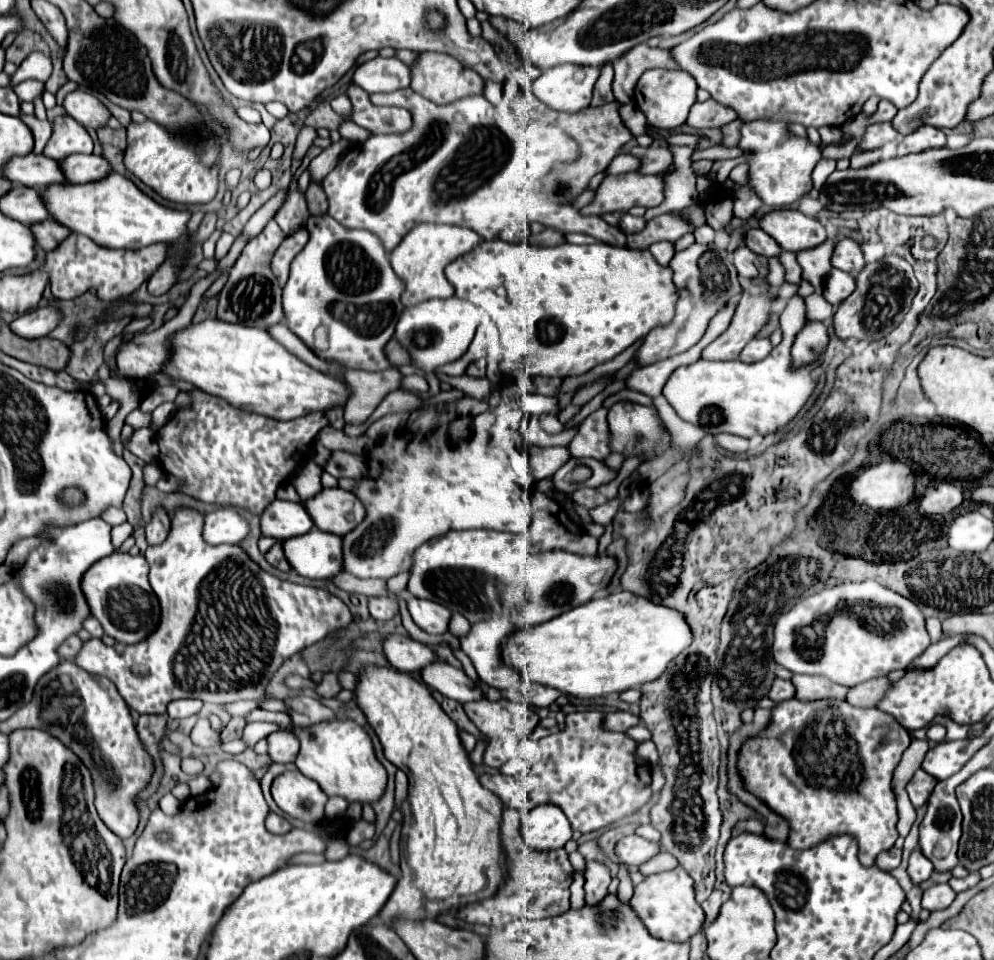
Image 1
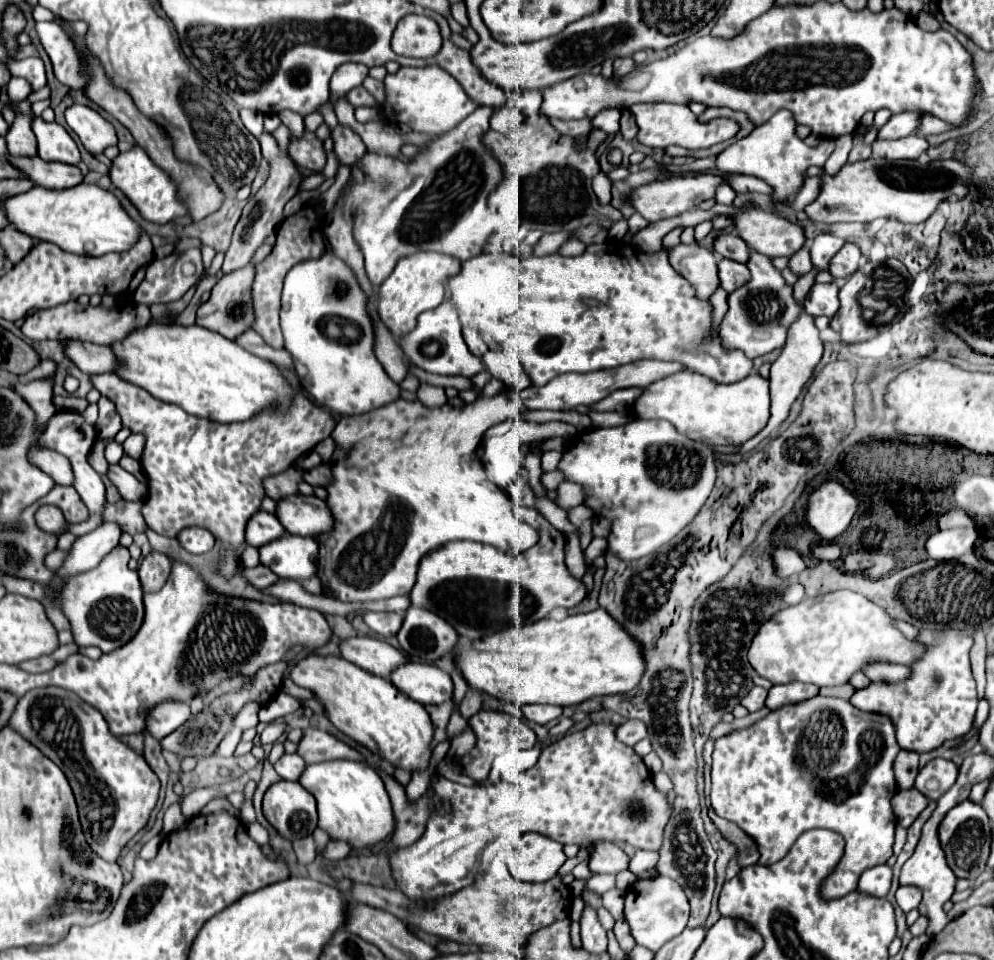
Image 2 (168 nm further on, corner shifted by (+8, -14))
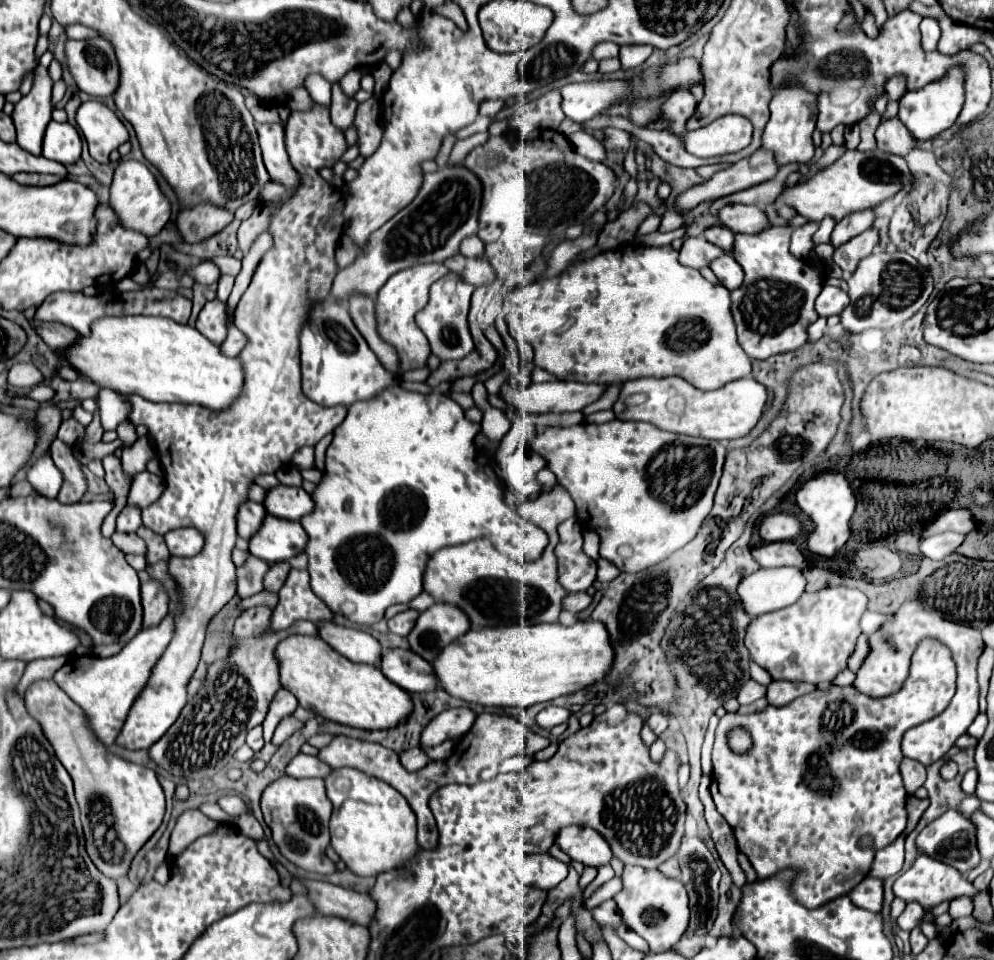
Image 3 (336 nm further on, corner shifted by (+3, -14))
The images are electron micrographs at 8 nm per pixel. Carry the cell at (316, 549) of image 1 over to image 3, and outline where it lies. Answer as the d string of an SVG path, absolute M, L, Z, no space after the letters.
M269 514L261 532L249 540L249 552L269 564L289 562L293 556L305 552L307 538L301 524L287 524L287 520L275 520Z

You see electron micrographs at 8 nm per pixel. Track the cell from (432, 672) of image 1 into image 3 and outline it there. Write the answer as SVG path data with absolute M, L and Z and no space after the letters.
M395 648L383 652L381 670L393 684L407 692L431 692L439 688L433 666L409 650Z

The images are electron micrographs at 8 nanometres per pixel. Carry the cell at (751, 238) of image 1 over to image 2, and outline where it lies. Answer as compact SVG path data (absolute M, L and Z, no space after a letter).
M720 234L714 240L714 252L722 258L730 258L734 262L746 262L748 260L748 246L744 244L742 238L732 236L732 234Z

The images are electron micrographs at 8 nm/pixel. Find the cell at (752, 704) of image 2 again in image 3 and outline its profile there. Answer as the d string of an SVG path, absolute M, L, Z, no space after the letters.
M749 680L747 684L741 686L737 700L739 700L739 704L753 704L755 700L765 698L765 694L767 694L767 686L761 686L755 680Z

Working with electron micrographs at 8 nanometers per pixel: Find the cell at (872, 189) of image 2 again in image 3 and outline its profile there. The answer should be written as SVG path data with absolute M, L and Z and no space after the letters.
M845 150L845 154L835 164L821 170L805 184L795 184L791 188L785 188L783 194L777 198L777 202L793 206L807 220L821 222L823 218L831 216L835 222L839 222L853 212L877 208L887 198L895 196L905 186L909 186L911 180L913 180L911 170L905 158L901 156L887 154L881 150L873 150L873 152Z

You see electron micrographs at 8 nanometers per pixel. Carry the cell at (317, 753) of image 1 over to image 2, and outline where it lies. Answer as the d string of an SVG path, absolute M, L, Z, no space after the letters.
M332 760L306 768L298 780L318 802L318 826L330 834L334 842L346 842L352 850L370 848L386 840L394 828L394 812L382 778L364 762Z

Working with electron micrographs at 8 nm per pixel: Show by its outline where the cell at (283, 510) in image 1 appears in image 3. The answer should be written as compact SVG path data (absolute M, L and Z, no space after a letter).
M251 500L243 504L243 508L239 510L239 536L249 540L253 534L257 534L265 516L267 516L267 510L263 508L263 504L257 504Z

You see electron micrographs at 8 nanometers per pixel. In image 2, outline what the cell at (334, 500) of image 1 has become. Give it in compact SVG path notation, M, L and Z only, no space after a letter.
M288 496L276 502L276 516L290 534L316 536L328 532L334 524L326 502L316 496Z

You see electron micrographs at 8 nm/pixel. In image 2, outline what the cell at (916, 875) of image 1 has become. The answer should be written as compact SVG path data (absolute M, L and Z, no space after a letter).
M902 886L902 888L898 888L898 892L896 892L896 904L898 904L906 914L908 914L910 910L918 908L920 900L922 900L922 892L918 892L918 888L914 888L914 886Z

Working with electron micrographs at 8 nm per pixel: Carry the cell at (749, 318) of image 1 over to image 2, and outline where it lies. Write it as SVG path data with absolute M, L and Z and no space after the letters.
M750 250L746 266L750 270L750 282L728 296L728 312L720 324L720 336L728 348L738 348L754 360L772 350L780 350L782 344L786 344L788 328L804 308L794 300L792 286L784 282L782 274L772 264L772 258Z

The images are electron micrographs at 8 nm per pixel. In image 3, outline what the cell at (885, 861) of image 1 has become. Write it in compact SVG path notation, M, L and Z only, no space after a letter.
M867 876L863 882L859 882L851 892L849 898L853 900L855 906L879 912L883 906L883 880Z

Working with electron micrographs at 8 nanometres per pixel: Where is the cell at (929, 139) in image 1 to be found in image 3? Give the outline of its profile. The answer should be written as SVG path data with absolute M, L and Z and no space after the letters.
M899 118L881 122L875 132L875 138L879 150L899 156L907 156L913 148L917 148L917 138L899 122Z

